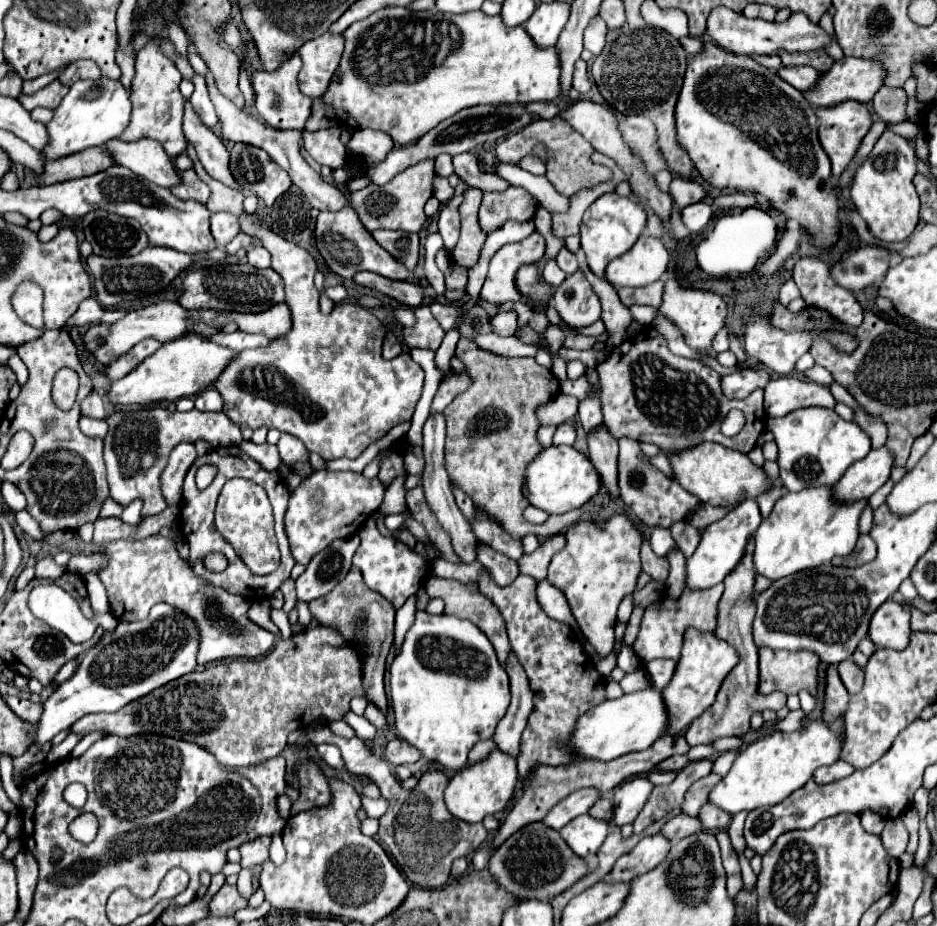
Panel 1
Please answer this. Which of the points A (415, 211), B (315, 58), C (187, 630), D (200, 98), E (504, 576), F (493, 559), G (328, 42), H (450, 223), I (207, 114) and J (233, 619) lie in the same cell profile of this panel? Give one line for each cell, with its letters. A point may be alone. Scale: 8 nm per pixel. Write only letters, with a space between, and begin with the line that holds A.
A
B G
C
D I
E F
H
J

